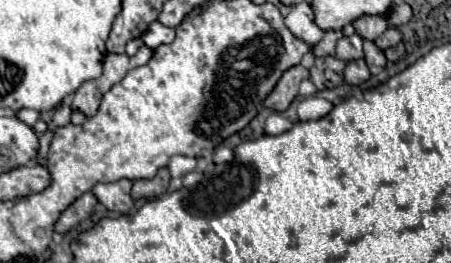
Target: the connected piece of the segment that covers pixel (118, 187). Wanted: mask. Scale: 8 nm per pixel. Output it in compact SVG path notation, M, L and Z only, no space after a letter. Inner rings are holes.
M117 180L111 184L95 184L91 190L99 204L103 204L107 210L127 214L133 208L133 200L129 196L131 182L129 180Z

